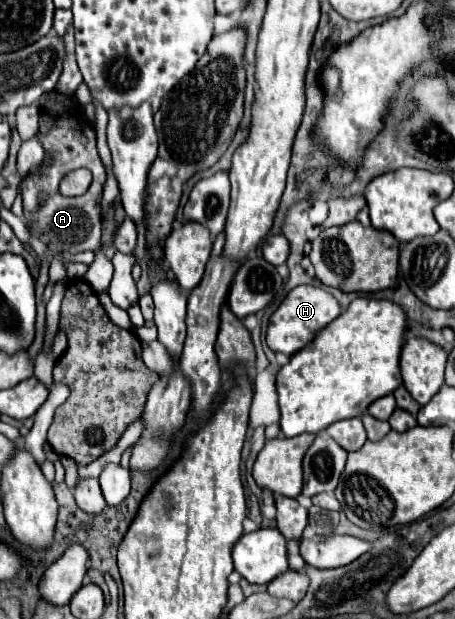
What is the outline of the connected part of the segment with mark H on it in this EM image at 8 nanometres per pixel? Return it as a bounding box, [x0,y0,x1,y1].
[267,286,341,356]

